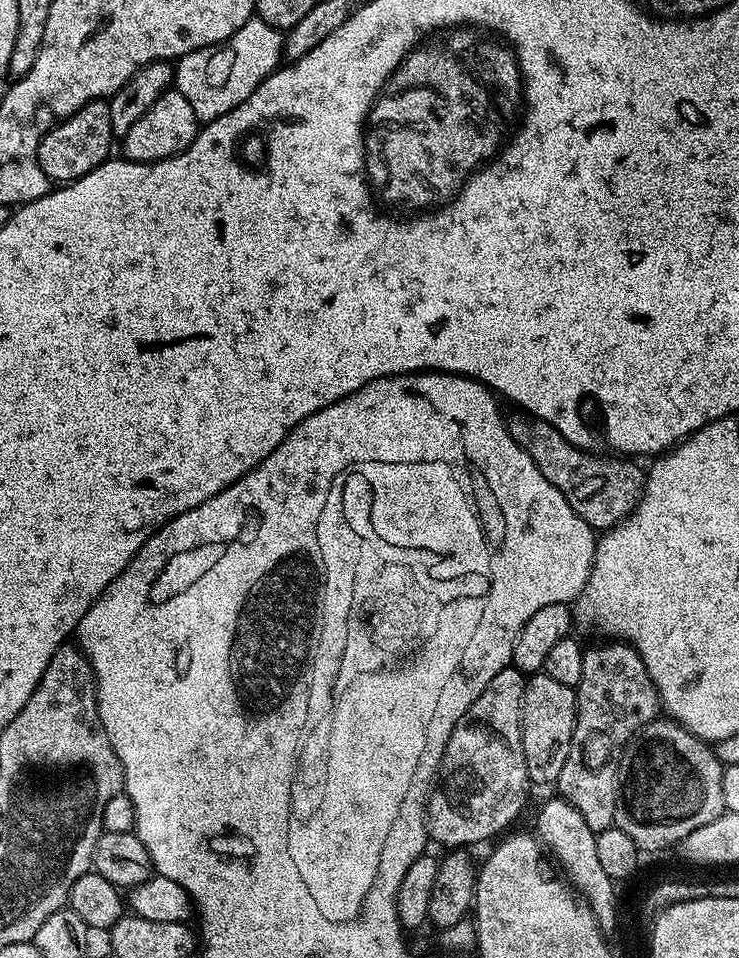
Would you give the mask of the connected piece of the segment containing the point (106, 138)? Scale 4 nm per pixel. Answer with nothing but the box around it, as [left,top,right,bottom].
[36,98,114,182]

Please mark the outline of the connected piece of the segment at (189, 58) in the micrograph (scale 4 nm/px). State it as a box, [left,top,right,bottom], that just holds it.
[174,18,285,122]

